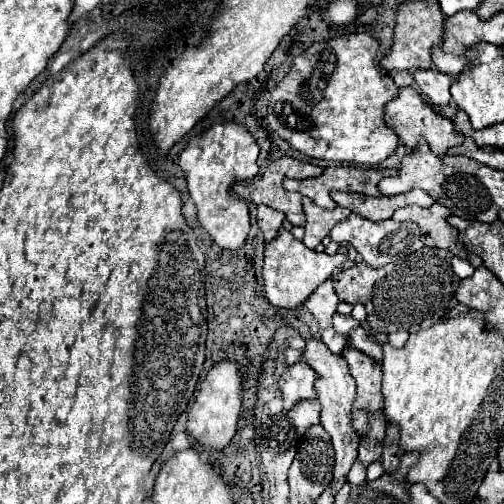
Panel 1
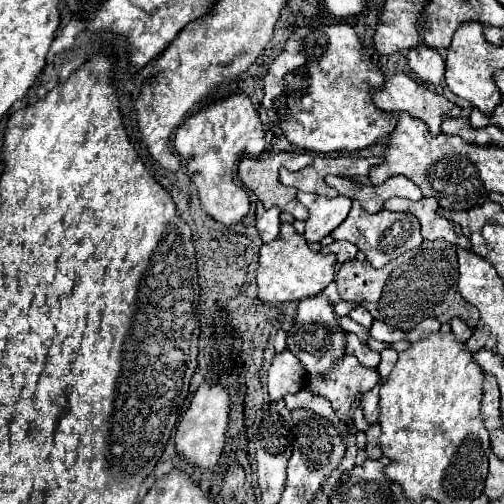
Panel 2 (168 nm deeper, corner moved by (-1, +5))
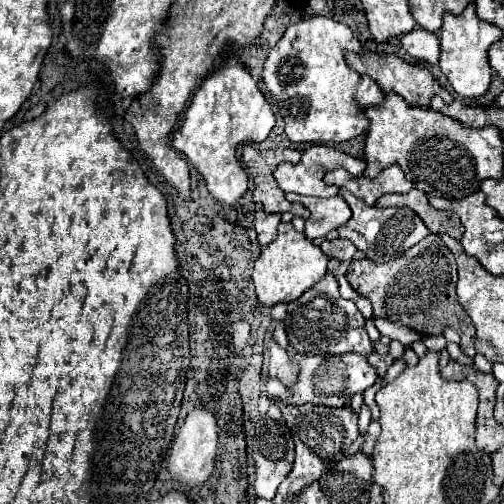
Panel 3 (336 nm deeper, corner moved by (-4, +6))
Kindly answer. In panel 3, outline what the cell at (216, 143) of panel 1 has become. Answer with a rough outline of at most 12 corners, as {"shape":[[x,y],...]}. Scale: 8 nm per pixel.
{"shape":[[230,59],[200,85],[172,145],[216,201],[248,191],[236,151],[272,105]]}

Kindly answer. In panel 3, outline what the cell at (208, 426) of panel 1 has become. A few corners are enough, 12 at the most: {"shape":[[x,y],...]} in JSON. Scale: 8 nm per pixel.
{"shape":[[198,405],[186,415],[168,469],[188,485],[212,475],[218,419]]}

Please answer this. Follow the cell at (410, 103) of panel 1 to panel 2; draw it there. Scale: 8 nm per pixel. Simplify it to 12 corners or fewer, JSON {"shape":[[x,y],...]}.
{"shape":[[387,74],[377,108],[421,118],[431,134],[461,108],[411,76]]}

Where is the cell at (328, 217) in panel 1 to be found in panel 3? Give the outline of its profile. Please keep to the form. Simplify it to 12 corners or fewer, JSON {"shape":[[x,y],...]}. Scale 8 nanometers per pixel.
{"shape":[[288,193],[310,209],[308,239],[328,235],[352,215],[340,195],[318,199]]}

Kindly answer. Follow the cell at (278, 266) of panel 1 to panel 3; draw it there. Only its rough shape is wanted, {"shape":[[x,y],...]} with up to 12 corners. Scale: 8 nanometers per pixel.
{"shape":[[292,223],[254,263],[262,305],[296,301],[328,257]]}

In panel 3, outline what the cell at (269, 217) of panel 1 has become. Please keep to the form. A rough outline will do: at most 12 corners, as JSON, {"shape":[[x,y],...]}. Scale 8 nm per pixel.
{"shape":[[256,207],[254,229],[258,243],[276,239],[280,215]]}

